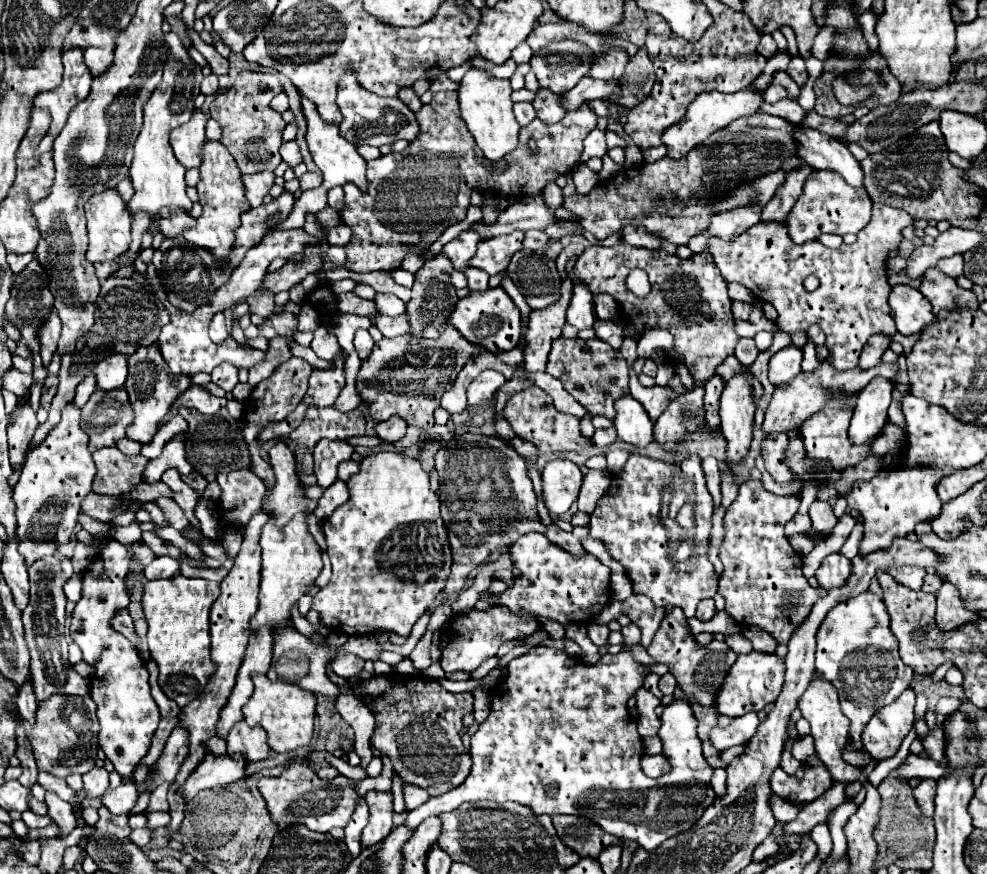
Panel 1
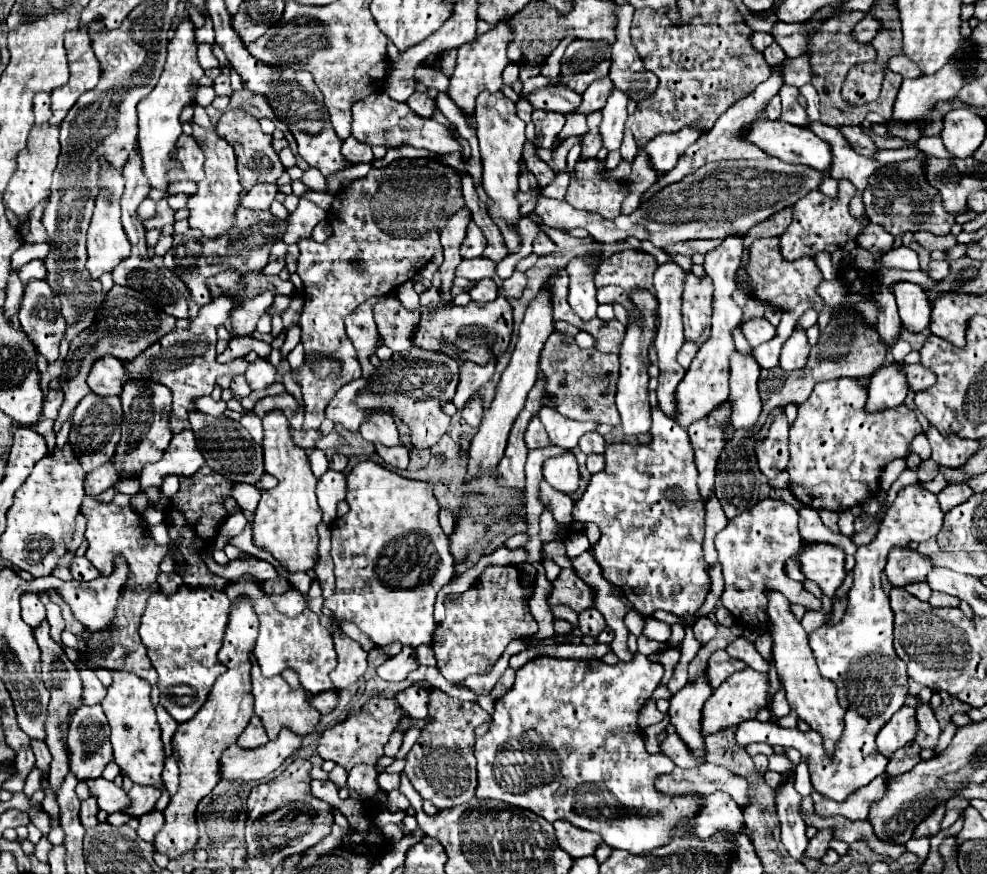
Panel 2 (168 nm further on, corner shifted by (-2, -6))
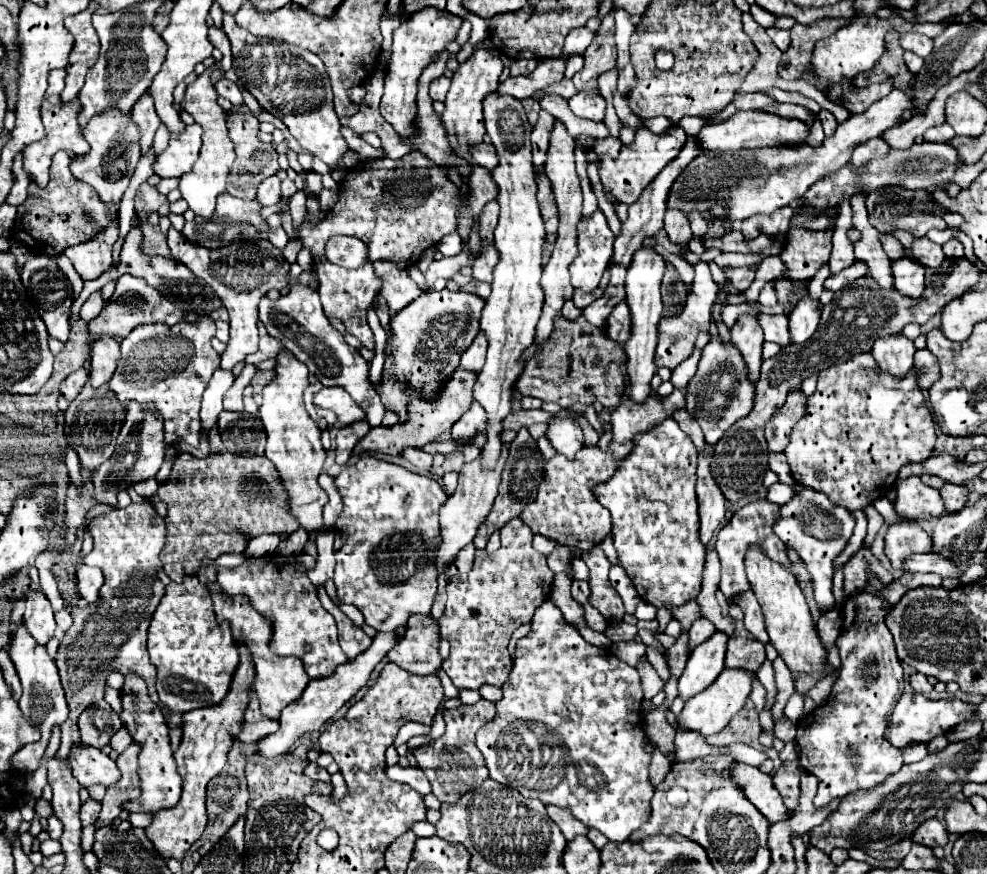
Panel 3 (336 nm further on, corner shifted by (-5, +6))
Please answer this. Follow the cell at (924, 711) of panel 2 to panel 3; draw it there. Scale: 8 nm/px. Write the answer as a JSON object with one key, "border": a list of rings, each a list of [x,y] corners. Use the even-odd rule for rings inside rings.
{"border":[[[911,674],[911,678],[909,678],[909,682],[911,682],[911,686],[913,686],[913,690],[915,692],[921,692],[921,694],[927,694],[927,692],[931,692],[933,690],[933,686],[927,682],[927,678],[923,676],[923,674]]]}

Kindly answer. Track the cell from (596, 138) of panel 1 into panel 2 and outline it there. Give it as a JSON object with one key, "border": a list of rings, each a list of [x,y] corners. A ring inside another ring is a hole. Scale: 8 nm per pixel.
{"border":[[[612,88],[608,102],[602,110],[602,124],[600,124],[602,144],[608,150],[620,148],[620,142],[622,142],[622,136],[624,136],[624,124],[626,124],[626,118],[628,118],[626,104],[628,104],[628,94],[622,92],[620,88]]]}

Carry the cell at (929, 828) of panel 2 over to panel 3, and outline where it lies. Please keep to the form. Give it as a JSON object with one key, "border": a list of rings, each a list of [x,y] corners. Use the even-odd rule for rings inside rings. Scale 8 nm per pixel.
{"border":[[[929,818],[929,822],[923,822],[915,830],[913,840],[923,844],[923,846],[929,846],[929,848],[945,846],[947,844],[947,830],[939,818]]]}

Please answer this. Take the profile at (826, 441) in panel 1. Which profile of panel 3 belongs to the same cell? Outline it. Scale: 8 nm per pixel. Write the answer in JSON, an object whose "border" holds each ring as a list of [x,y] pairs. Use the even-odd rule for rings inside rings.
{"border":[[[857,354],[857,358],[819,372],[817,390],[807,400],[803,418],[791,430],[785,456],[797,484],[811,490],[821,490],[837,506],[861,510],[873,500],[887,496],[893,488],[899,468],[909,462],[921,462],[929,458],[933,446],[935,426],[925,398],[917,386],[915,370],[899,380],[881,372],[871,354]]]}

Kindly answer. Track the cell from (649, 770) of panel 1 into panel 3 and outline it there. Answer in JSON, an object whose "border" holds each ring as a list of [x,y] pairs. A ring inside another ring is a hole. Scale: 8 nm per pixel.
{"border":[[[737,762],[729,768],[729,774],[737,786],[741,786],[747,800],[773,824],[787,818],[787,808],[781,800],[781,794],[771,782],[769,774],[763,774],[759,768]]]}

